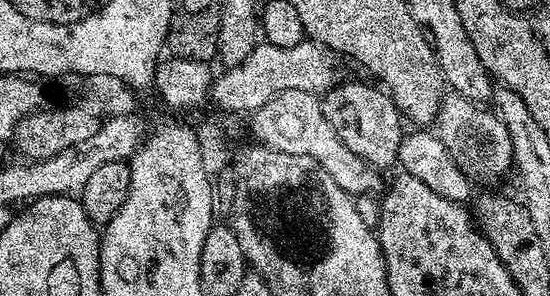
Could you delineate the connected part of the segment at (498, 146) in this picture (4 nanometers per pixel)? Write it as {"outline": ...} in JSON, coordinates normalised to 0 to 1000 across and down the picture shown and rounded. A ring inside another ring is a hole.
{"outline":[[[815,314],[798,355],[798,389],[787,426],[802,483],[815,503],[831,568],[845,598],[865,615],[893,615],[931,571],[936,530],[922,422],[898,368],[849,334],[838,318]]]}

